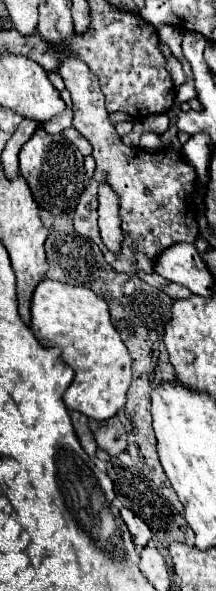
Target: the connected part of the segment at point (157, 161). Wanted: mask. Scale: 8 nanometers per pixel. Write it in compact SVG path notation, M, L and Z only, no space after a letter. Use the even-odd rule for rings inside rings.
M69 58L61 62L59 74L65 82L65 88L71 92L73 128L77 128L91 142L93 158L97 162L95 174L75 208L73 226L81 236L89 238L101 248L105 260L113 268L117 268L117 272L127 274L135 274L137 270L153 272L155 256L159 256L165 248L169 248L175 242L195 242L199 234L195 208L191 200L197 172L185 158L181 158L181 152L177 150L145 152L143 148L125 146L115 126L109 122L109 112L105 110L105 100L101 96L97 76L89 70L89 66L85 66L85 62L81 62L79 58ZM103 182L109 182L113 186L121 202L123 242L119 254L107 250L99 236L97 188Z

